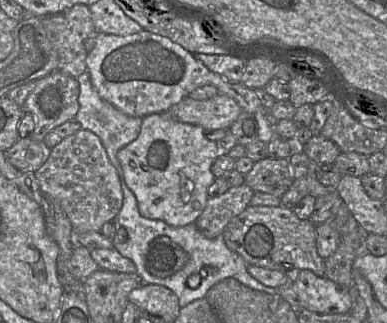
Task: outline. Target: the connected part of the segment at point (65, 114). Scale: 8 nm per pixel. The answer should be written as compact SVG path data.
M56 70L37 80L33 91L28 95L23 105L24 111L30 112L35 120L35 128L29 137L35 141L43 141L50 131L73 120L79 110L78 97L78 80L60 71Z

